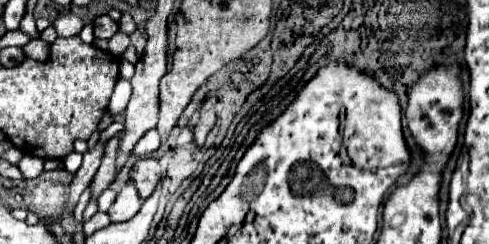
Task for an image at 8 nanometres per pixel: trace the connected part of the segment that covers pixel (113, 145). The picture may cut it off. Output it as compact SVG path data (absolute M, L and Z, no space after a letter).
M117 133L115 137L111 137L107 143L105 143L105 151L103 151L103 157L101 157L101 165L97 169L97 173L93 175L91 179L91 199L97 199L101 195L103 189L107 189L111 185L111 181L115 179L115 161L117 161L117 145L121 143L121 135Z

